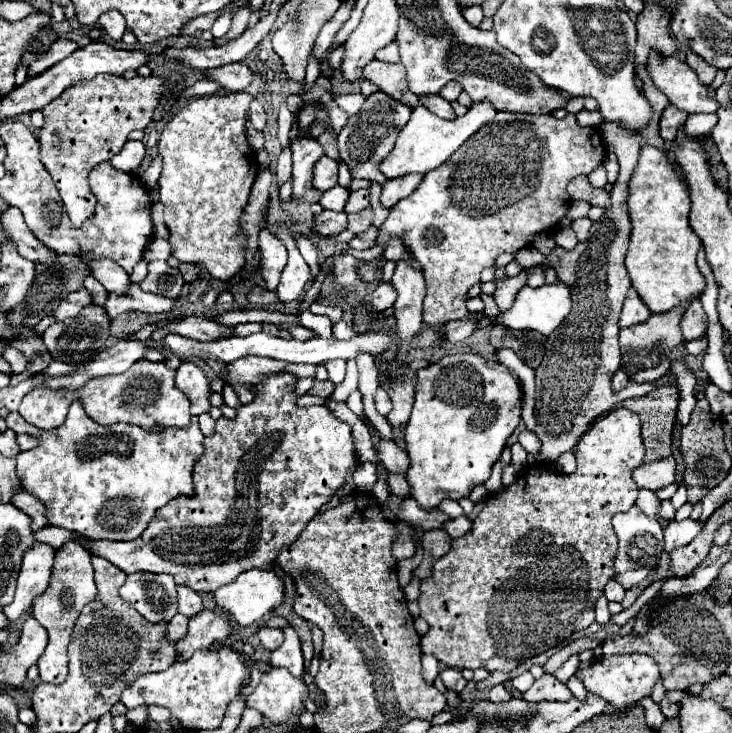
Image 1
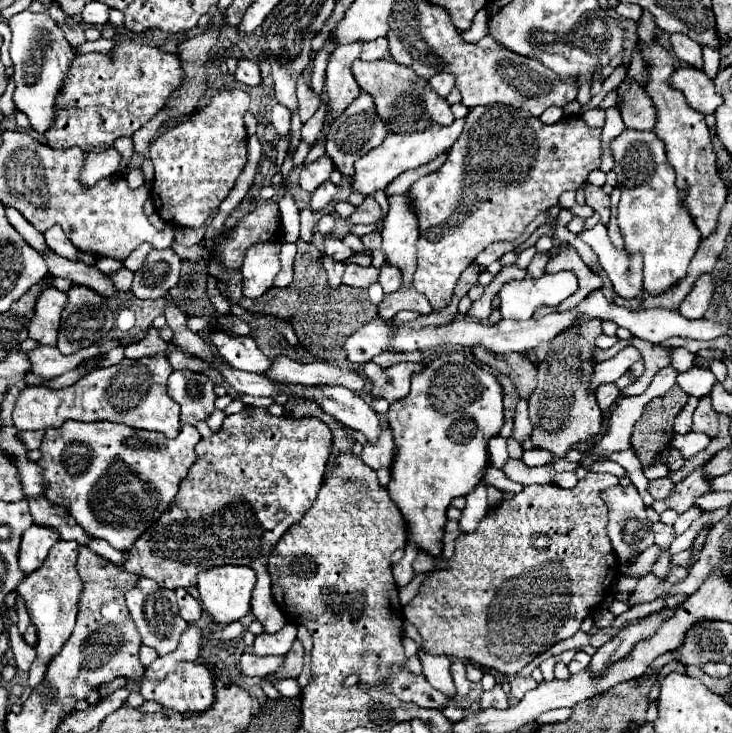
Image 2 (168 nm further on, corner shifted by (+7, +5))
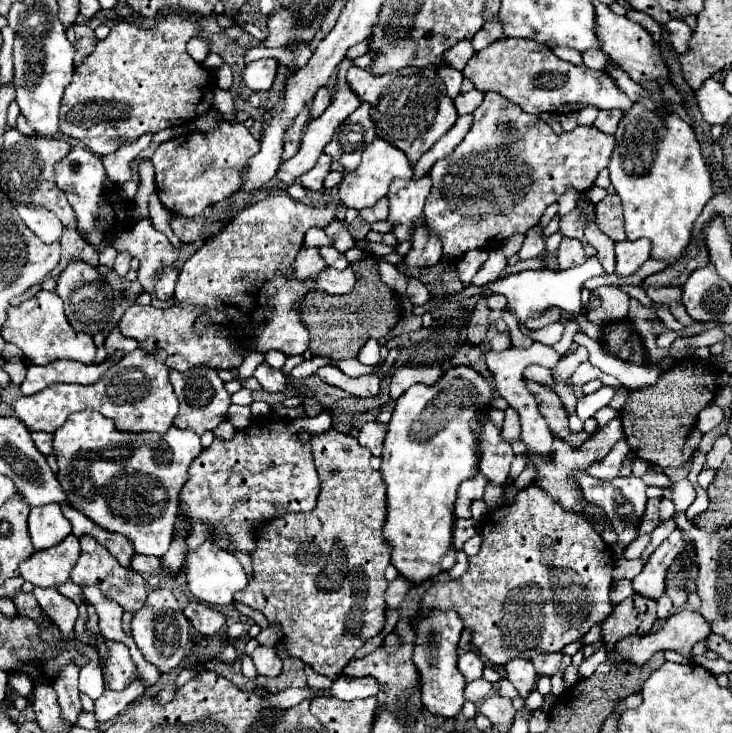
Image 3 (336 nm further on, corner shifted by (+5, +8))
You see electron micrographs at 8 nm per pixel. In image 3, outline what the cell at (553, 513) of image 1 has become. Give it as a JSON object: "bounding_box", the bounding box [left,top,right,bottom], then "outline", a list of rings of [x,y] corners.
{"bounding_box":[419,486,613,664],"outline":[[[529,486],[517,492],[511,506],[489,512],[481,524],[479,534],[483,538],[479,554],[469,558],[469,570],[451,582],[433,582],[419,602],[421,610],[455,610],[465,626],[473,628],[471,644],[491,664],[505,664],[511,658],[533,660],[543,654],[559,652],[571,642],[581,640],[591,626],[603,622],[613,604],[609,590],[613,582],[613,552],[595,534],[589,520],[567,514],[557,502],[553,502],[541,488]]]}

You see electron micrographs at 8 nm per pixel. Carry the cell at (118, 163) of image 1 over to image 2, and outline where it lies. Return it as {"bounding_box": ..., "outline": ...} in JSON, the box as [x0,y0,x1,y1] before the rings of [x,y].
{"bounding_box":[81,147,123,187],"outline":[[[109,147],[109,149],[99,151],[99,153],[87,153],[87,161],[85,161],[85,167],[81,171],[81,183],[89,187],[103,177],[119,173],[121,161],[123,161],[123,157],[115,147]]]}

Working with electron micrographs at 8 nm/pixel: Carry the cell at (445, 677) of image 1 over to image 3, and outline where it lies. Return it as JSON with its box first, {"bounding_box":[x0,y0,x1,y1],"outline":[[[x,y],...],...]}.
{"bounding_box":[459,652,485,682],"outline":[[[467,652],[467,654],[459,656],[459,670],[467,678],[467,682],[473,682],[473,680],[481,678],[483,676],[483,668],[485,668],[485,664],[483,664],[479,654]]]}

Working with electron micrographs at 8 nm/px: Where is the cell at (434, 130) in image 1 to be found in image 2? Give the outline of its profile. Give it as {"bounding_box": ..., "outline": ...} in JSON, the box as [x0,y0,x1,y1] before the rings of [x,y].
{"bounding_box":[353,117,465,195],"outline":[[[465,117],[463,119],[455,119],[451,125],[427,125],[423,131],[413,131],[413,133],[389,133],[385,137],[385,141],[369,151],[365,157],[361,157],[355,165],[355,181],[353,187],[363,193],[363,195],[371,195],[375,189],[385,189],[385,185],[389,185],[397,175],[421,167],[429,161],[433,161],[435,157],[447,153],[451,149],[451,145],[457,141],[457,137],[461,135],[465,125]]]}

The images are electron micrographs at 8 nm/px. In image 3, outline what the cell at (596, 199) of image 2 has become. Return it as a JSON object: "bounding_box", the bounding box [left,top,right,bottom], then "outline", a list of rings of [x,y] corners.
{"bounding_box":[597,194,625,242],"outline":[[[617,194],[605,196],[597,206],[597,226],[603,234],[607,234],[615,242],[625,240],[625,230],[623,230],[623,212],[621,212],[621,200]]]}

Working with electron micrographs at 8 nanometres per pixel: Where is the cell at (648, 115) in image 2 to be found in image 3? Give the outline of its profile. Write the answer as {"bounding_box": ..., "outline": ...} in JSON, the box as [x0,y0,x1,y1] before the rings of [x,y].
{"bounding_box":[465,38,631,114],"outline":[[[505,38],[491,44],[483,52],[477,52],[465,66],[465,78],[469,78],[481,92],[501,92],[529,114],[569,114],[587,106],[595,108],[619,108],[627,112],[631,100],[623,94],[609,74],[591,70],[585,64],[575,66],[559,60],[549,46],[527,42],[523,38]]]}

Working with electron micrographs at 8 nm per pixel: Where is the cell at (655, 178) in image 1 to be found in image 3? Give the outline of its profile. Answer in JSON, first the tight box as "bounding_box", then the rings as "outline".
{"bounding_box":[609,102,713,264],"outline":[[[635,102],[627,114],[623,114],[619,128],[615,132],[615,150],[609,162],[611,184],[623,202],[625,212],[625,232],[629,240],[649,238],[653,242],[651,258],[673,264],[681,258],[683,250],[691,240],[691,228],[703,206],[713,198],[711,188],[711,172],[701,156],[701,146],[693,128],[679,116],[667,114],[667,118],[659,118],[655,112],[647,110],[641,102]]]}

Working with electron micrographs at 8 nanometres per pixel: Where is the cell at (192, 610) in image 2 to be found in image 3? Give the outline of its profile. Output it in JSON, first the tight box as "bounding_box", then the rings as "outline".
{"bounding_box":[183,602,227,636],"outline":[[[189,602],[185,608],[183,608],[183,614],[187,616],[187,620],[191,622],[191,626],[205,634],[205,636],[213,636],[213,634],[219,634],[221,628],[225,626],[227,622],[227,616],[211,606],[207,606],[205,602]]]}

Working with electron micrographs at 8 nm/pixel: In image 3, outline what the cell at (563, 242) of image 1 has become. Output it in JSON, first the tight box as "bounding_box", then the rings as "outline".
{"bounding_box":[615,238,651,276],"outline":[[[646,238],[633,242],[629,240],[616,242],[615,253],[615,274],[619,274],[619,276],[631,276],[651,256],[651,242]]]}

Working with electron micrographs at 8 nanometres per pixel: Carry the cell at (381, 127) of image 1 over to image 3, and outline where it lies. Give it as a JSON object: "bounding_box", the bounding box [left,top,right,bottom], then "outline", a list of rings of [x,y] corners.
{"bounding_box":[325,104,375,172],"outline":[[[361,104],[347,118],[347,122],[343,122],[339,130],[335,130],[335,138],[325,146],[325,152],[345,166],[345,172],[351,172],[359,166],[363,150],[375,138],[369,110],[369,104]]]}

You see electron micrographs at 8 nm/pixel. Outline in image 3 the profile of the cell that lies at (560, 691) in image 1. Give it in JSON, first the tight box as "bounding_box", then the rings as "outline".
{"bounding_box":[503,658,537,698],"outline":[[[513,658],[511,662],[507,662],[503,666],[503,670],[505,670],[505,678],[517,688],[521,698],[527,698],[535,686],[535,680],[537,680],[537,674],[535,674],[531,660]]]}

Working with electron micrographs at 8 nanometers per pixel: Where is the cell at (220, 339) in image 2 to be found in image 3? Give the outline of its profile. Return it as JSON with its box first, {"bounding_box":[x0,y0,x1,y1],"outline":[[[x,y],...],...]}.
{"bounding_box":[253,362,287,394],"outline":[[[265,362],[255,370],[253,378],[255,378],[255,380],[261,384],[261,388],[263,388],[265,392],[269,392],[269,394],[279,394],[279,390],[283,390],[283,386],[287,384],[283,372],[271,368],[271,366],[265,364]]]}

